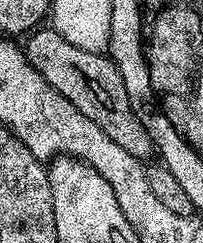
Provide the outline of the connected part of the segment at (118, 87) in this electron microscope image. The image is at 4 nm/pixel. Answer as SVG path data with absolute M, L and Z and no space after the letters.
M51 26L34 29L26 40L27 61L39 71L45 82L49 82L49 86L53 86L53 90L57 90L57 94L69 98L69 102L73 102L73 106L77 106L77 110L89 118L89 122L97 122L97 126L101 126L101 130L105 130L105 134L113 138L121 150L142 161L148 159L147 155L152 155L153 145L149 134L137 118L129 102L129 94L125 94L125 82L110 55L81 50L65 42L65 38L61 38L61 34Z

